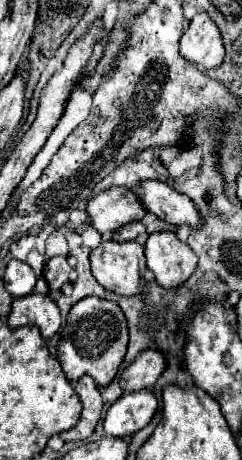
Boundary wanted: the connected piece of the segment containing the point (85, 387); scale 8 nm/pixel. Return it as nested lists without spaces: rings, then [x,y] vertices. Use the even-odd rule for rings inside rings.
[[[86,375],[86,377],[80,377],[74,385],[76,393],[80,395],[80,401],[82,401],[82,415],[80,415],[80,421],[60,433],[60,437],[64,441],[80,441],[80,439],[88,439],[96,427],[96,423],[100,421],[100,415],[102,415],[102,397],[100,397],[100,391],[98,391],[98,385],[96,381]]]

